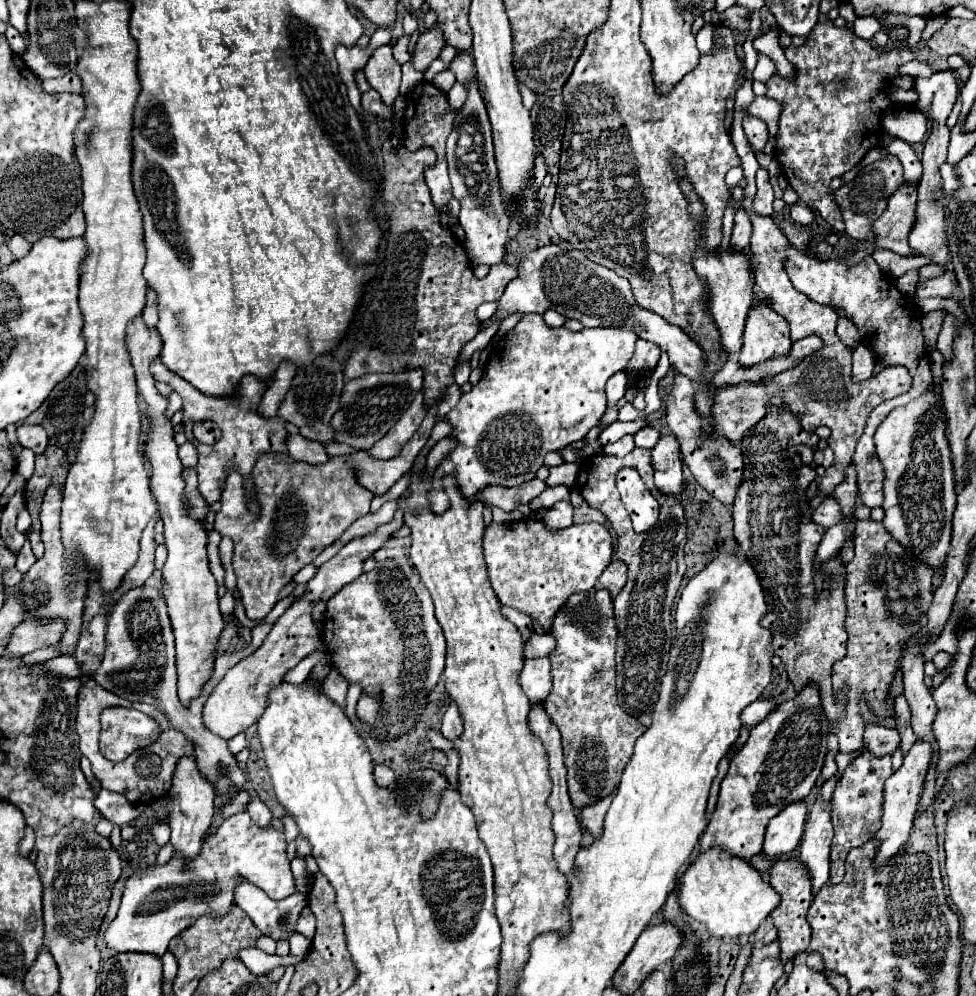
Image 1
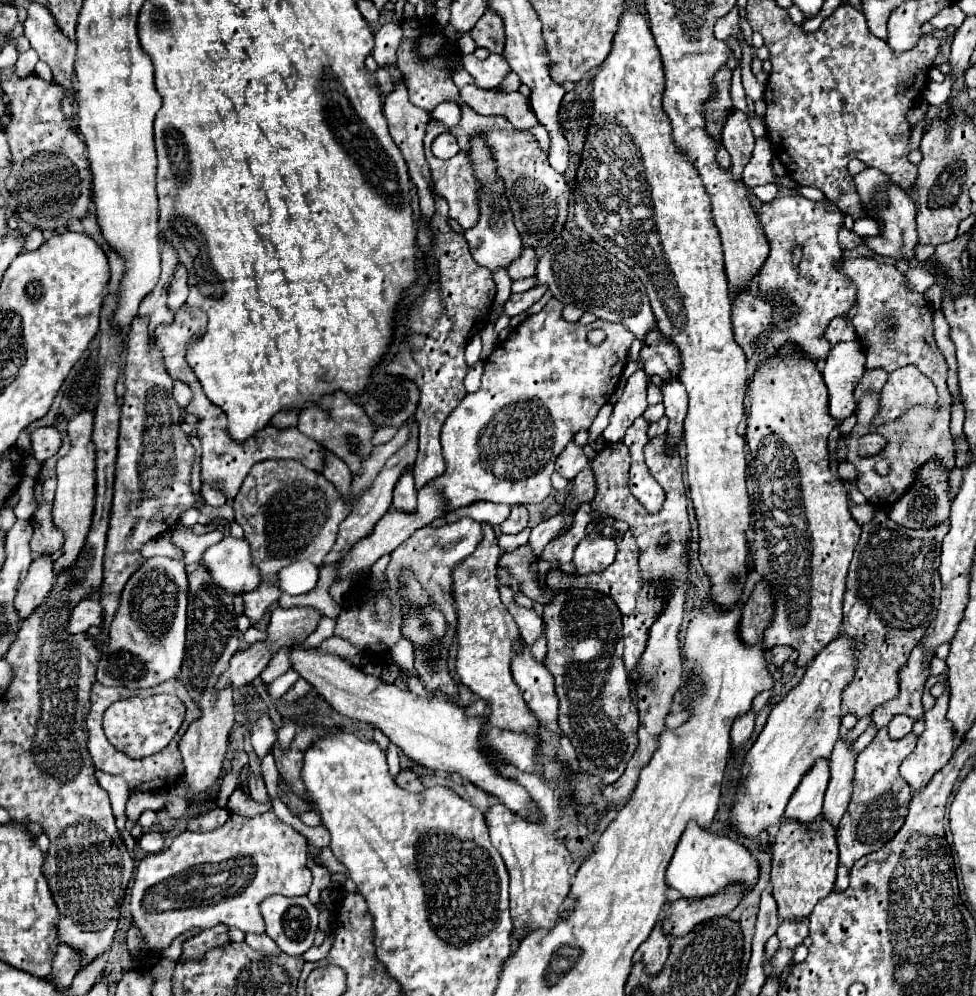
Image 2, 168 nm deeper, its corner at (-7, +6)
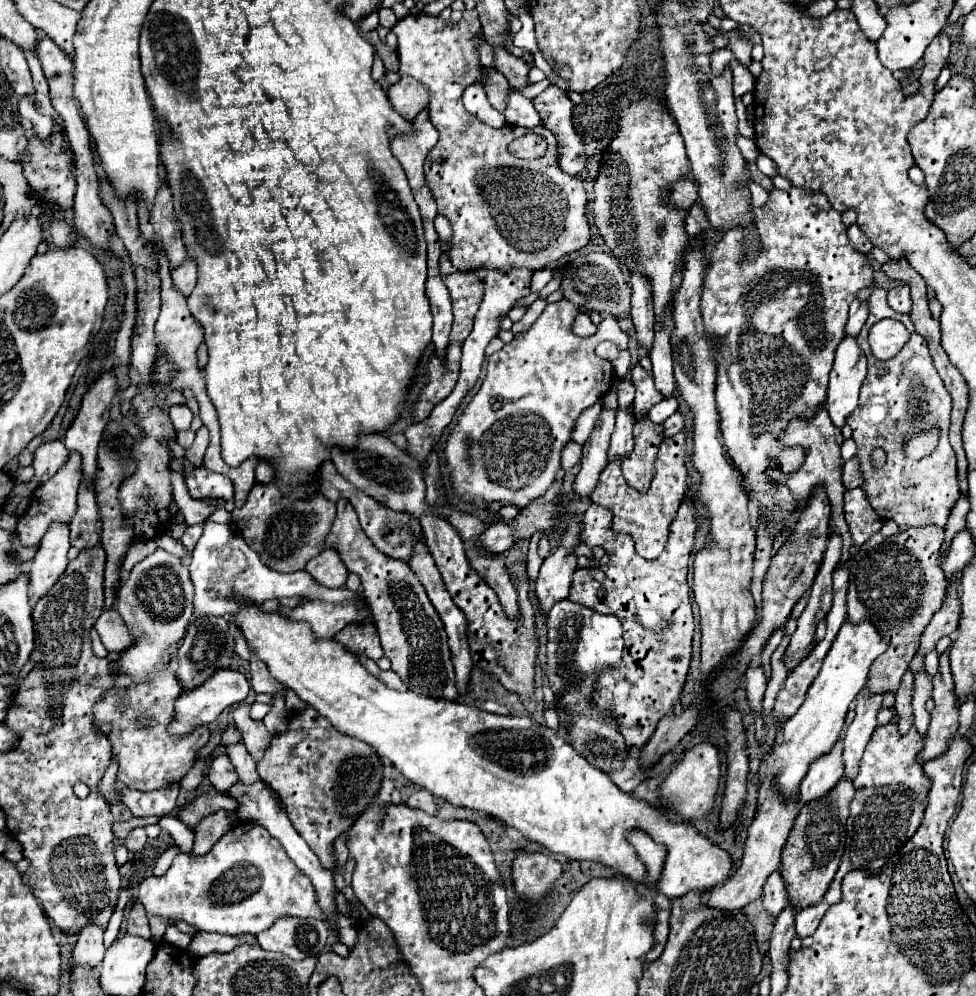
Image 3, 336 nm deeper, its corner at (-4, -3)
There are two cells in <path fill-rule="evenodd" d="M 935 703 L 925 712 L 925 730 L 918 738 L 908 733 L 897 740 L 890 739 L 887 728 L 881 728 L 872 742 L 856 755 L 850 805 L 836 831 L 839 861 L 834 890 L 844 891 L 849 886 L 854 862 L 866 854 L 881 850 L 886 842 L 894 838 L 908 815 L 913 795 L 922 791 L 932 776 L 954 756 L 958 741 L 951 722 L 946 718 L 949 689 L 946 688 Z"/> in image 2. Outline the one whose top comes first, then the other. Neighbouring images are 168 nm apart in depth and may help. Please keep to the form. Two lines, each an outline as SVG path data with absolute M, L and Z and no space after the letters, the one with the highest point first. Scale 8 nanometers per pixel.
M949 689L940 697L936 698L936 704L930 708L924 715L925 730L917 738L915 750L900 764L900 777L904 779L910 787L912 795L916 795L918 791L922 791L930 782L932 776L941 770L945 764L954 756L957 749L958 741L954 733L951 722L946 718L947 708L949 704Z
M885 727L877 731L872 742L856 755L850 805L836 831L839 861L834 890L846 890L854 862L866 854L881 850L886 842L894 838L905 821L913 795L906 781L900 777L899 767L915 750L916 743L917 737L912 733L897 740L890 739Z

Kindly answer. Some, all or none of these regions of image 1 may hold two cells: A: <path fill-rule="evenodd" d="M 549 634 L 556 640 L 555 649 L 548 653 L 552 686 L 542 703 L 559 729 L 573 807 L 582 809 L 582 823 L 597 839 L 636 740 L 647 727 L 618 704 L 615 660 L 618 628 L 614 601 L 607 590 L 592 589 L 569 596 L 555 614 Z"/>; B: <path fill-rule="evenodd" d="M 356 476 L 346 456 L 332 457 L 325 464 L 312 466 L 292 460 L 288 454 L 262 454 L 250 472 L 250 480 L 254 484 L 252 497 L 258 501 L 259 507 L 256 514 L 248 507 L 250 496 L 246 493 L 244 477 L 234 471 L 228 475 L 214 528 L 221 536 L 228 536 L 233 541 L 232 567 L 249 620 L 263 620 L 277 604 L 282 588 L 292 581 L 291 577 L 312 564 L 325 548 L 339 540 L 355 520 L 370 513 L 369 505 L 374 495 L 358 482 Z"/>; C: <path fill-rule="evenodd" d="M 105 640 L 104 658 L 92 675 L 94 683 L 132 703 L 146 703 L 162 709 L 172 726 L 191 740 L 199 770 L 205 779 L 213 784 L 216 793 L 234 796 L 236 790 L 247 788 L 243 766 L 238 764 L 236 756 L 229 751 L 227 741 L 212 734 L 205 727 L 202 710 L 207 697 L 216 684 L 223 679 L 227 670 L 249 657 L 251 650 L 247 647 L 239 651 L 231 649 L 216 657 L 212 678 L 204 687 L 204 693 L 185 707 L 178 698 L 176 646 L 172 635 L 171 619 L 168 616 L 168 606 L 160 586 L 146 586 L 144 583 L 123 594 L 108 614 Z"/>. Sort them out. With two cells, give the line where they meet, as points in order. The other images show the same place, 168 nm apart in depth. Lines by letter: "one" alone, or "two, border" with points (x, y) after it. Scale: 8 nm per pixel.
A: two, border (616, 789), (598, 800), (581, 808)
B: one
C: one

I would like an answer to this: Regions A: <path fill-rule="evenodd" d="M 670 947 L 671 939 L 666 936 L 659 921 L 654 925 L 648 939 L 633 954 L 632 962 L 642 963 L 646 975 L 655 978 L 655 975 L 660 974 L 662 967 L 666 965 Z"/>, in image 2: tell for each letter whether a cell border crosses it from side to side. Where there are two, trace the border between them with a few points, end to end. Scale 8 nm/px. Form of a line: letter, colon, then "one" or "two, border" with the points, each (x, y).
A: one

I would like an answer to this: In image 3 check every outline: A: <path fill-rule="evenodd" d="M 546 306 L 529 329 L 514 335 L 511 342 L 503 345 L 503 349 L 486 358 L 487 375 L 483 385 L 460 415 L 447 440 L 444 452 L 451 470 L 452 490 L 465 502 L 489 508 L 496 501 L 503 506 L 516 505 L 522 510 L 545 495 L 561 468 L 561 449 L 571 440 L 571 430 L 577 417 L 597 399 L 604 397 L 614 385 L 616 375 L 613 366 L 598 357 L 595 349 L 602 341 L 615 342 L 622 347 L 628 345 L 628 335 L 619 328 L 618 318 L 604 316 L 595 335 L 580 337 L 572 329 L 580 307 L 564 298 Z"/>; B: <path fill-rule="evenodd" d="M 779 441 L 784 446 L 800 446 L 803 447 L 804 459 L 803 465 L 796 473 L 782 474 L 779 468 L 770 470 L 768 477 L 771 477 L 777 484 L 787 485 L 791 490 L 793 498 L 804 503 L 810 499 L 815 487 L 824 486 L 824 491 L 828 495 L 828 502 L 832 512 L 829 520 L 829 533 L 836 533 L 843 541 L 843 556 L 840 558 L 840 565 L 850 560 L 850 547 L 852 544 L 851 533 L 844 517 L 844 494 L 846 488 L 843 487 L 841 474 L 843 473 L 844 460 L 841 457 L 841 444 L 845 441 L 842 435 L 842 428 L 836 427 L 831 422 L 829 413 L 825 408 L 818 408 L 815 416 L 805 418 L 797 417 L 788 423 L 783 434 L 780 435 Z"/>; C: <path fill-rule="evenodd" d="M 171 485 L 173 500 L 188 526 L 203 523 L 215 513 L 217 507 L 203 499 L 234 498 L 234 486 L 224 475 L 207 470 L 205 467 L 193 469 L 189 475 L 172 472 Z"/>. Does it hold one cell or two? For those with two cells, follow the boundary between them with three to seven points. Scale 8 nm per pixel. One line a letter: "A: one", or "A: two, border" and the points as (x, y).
A: one
B: one
C: two, border (184, 477), (186, 491), (193, 498), (202, 500)

